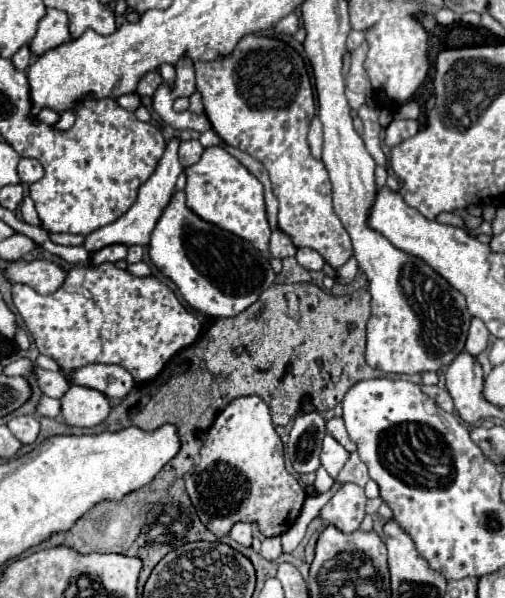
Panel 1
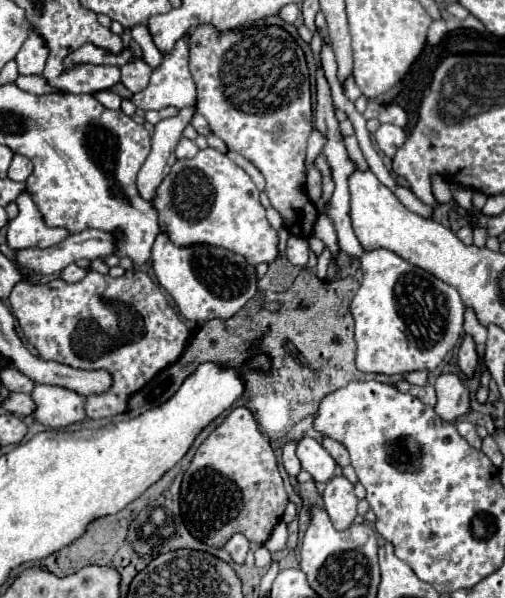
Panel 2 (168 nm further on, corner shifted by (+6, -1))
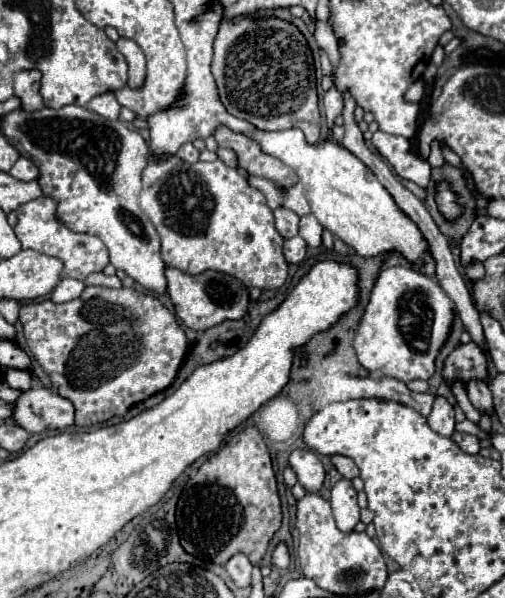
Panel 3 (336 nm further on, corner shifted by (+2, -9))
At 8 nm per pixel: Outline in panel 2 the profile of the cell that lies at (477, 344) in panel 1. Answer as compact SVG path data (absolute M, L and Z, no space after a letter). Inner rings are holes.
M464 334L464 340L460 344L460 352L458 352L458 366L460 370L470 376L476 368L476 362L478 362L478 352L476 352L476 342L470 334Z

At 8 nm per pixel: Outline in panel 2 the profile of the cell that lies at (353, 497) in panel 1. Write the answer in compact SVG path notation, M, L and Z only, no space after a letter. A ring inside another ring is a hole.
M336 476L326 484L322 496L324 496L324 508L334 528L346 530L356 516L358 498L354 496L354 486L344 476Z

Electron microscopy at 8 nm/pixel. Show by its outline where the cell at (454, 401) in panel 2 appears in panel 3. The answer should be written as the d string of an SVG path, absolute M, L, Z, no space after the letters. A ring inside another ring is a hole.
M438 396L436 402L434 402L434 406L432 406L432 412L430 412L428 418L426 418L426 422L428 422L428 426L430 426L436 434L440 434L440 436L452 436L454 424L456 424L452 404L450 404L446 398Z

